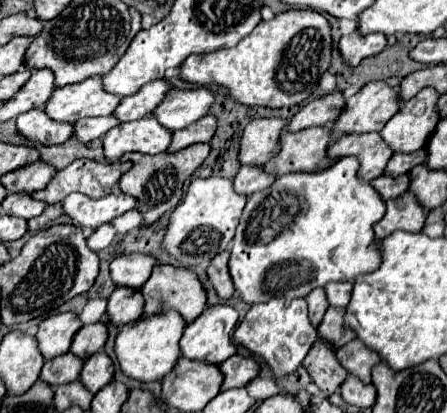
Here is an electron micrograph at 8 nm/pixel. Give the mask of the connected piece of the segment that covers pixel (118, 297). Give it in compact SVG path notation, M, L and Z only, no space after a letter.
M119 286L115 292L109 296L109 306L107 314L113 324L123 326L129 322L135 322L143 314L143 296L135 288Z

